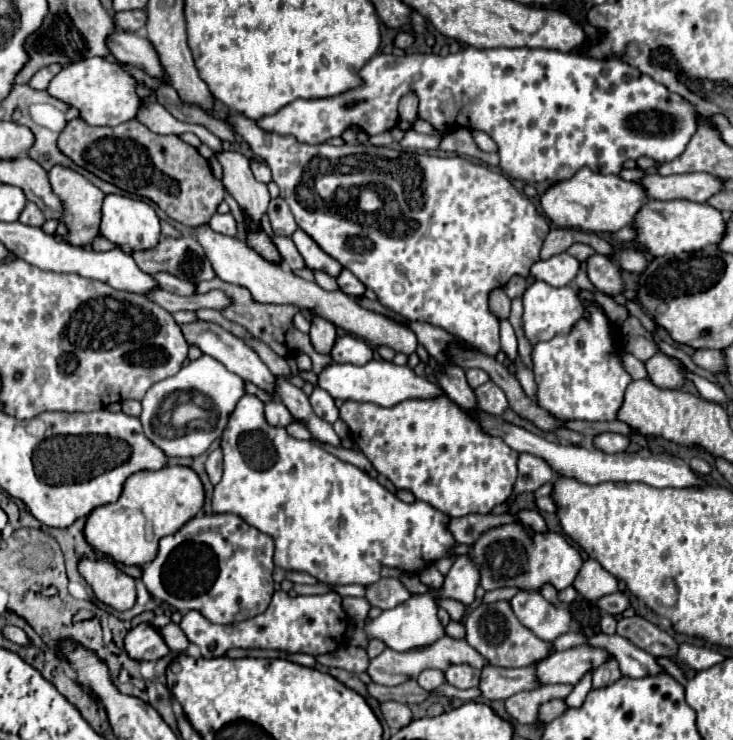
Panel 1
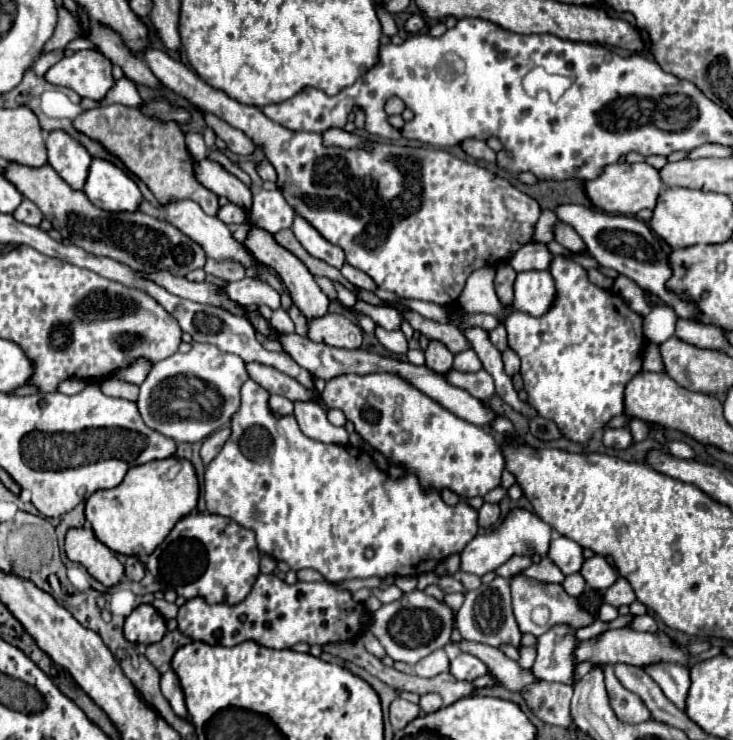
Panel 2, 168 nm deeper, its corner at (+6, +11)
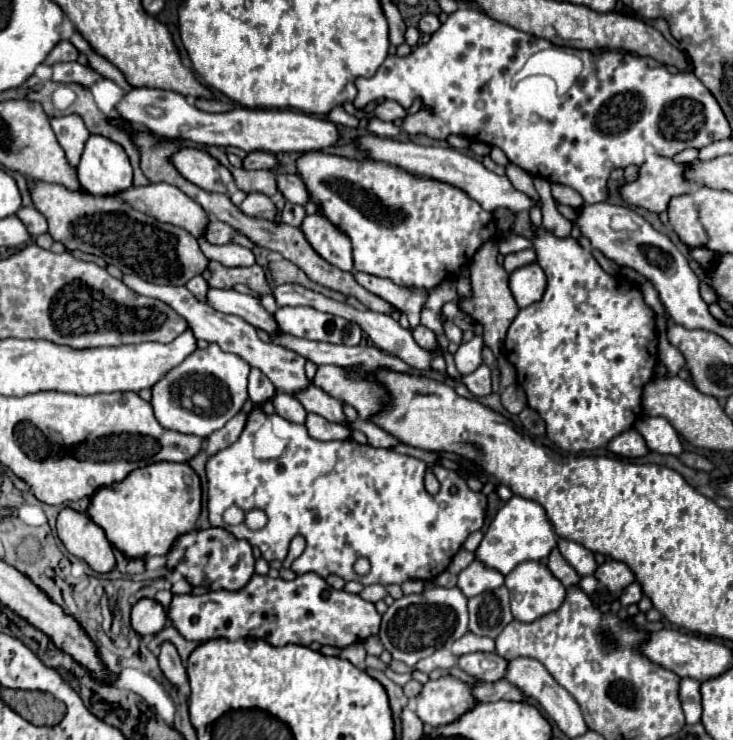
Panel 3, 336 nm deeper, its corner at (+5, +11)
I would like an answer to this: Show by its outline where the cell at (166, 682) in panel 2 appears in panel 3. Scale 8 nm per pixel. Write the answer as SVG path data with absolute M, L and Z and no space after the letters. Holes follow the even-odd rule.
M163 643L159 647L159 667L163 671L163 675L171 681L171 685L183 685L187 683L187 671L185 665L179 659L177 649L171 643Z

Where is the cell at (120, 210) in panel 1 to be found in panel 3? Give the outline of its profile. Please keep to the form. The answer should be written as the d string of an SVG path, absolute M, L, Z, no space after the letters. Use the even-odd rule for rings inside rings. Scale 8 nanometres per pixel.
M91 135L85 143L85 151L77 167L77 179L91 195L115 197L121 189L133 187L133 173L127 153L121 145L101 135Z

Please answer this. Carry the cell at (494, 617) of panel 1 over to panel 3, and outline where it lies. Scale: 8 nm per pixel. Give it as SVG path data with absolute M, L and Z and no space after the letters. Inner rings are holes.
M497 587L469 599L469 631L475 635L497 637L513 621L509 609L509 591Z

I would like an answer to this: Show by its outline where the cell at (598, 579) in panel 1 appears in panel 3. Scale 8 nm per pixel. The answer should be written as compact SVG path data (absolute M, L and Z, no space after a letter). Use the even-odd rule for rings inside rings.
M605 561L603 565L597 567L593 575L611 593L619 593L621 589L625 589L629 583L635 581L635 575L621 561Z

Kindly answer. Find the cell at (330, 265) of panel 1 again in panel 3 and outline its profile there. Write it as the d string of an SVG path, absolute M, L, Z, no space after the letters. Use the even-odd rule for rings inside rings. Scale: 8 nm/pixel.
M307 215L301 223L301 231L313 249L331 265L341 271L353 271L351 257L351 241L343 235L327 217L323 215Z

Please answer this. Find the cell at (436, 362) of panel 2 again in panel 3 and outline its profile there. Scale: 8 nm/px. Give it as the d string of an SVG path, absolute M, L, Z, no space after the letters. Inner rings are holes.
M419 325L417 329L413 329L413 339L425 351L435 351L437 349L437 337L435 337L435 333L431 329L423 327L423 325Z

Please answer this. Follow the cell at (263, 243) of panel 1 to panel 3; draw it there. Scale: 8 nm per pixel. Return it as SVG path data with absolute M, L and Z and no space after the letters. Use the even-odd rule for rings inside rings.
M183 147L171 157L171 161L187 181L211 193L227 193L227 185L233 181L231 171L201 149Z

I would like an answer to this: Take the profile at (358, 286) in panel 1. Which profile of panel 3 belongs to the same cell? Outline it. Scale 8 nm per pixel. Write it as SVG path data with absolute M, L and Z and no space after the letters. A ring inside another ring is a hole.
M353 271L353 277L367 291L383 297L385 301L389 301L391 305L395 305L401 313L405 313L409 317L411 329L415 329L419 325L419 313L421 313L421 307L423 307L423 303L427 299L423 291L399 287L399 285L395 285L389 279L367 275L367 273L361 273L361 271Z

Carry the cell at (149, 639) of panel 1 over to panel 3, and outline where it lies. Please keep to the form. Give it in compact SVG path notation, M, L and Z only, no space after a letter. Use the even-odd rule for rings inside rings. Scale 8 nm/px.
M139 599L131 609L131 627L143 635L157 635L167 621L167 613L155 599Z

